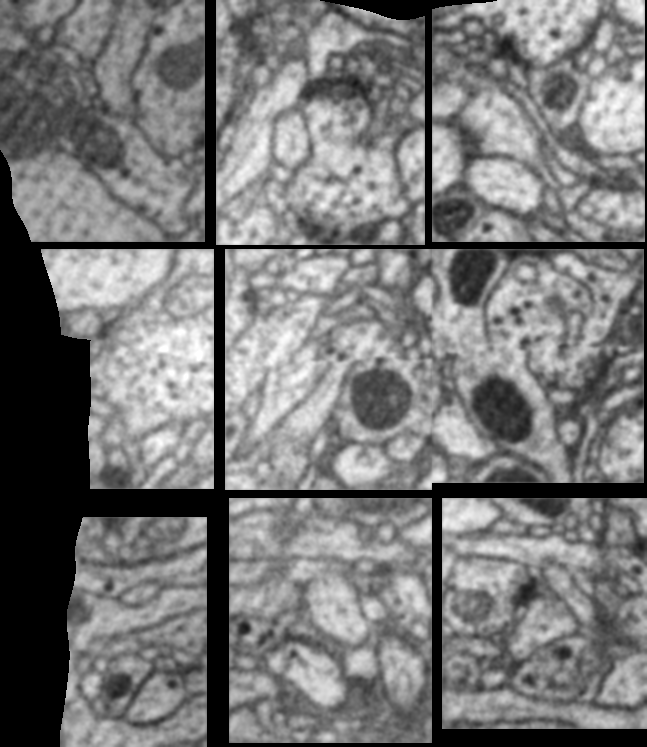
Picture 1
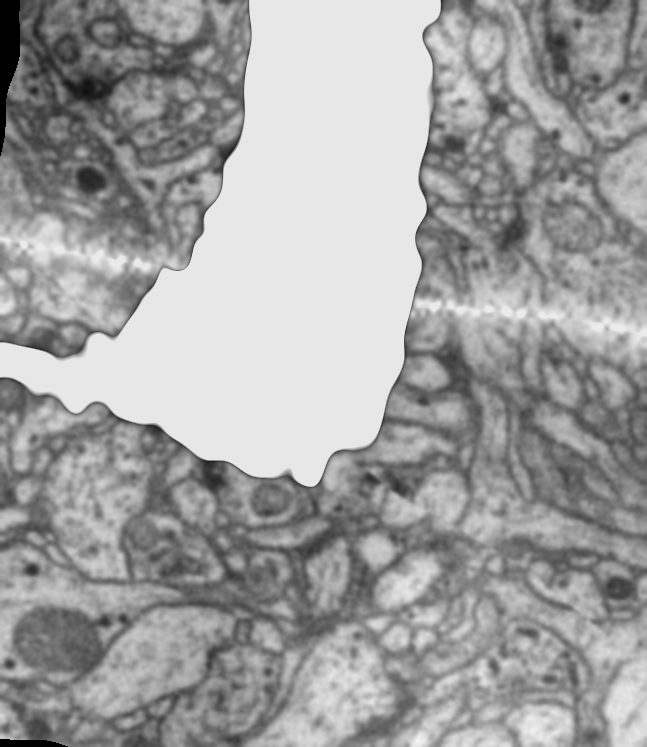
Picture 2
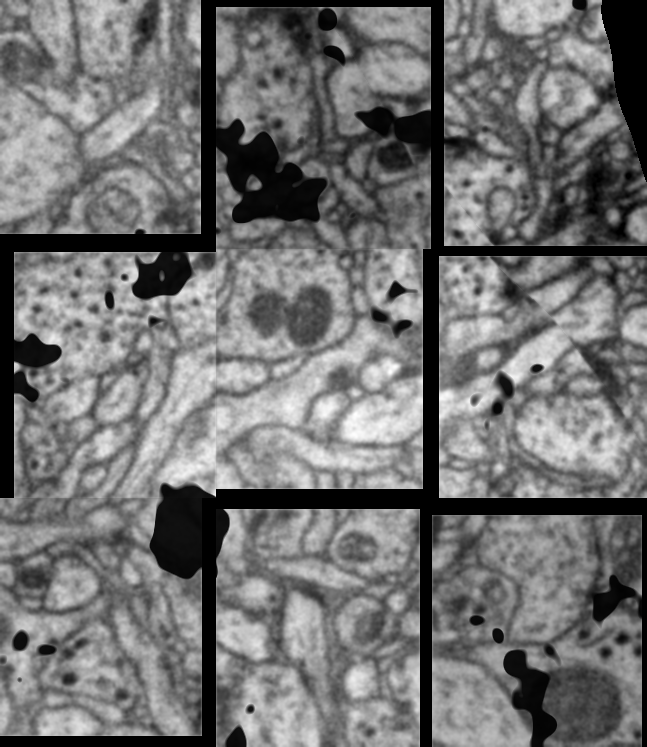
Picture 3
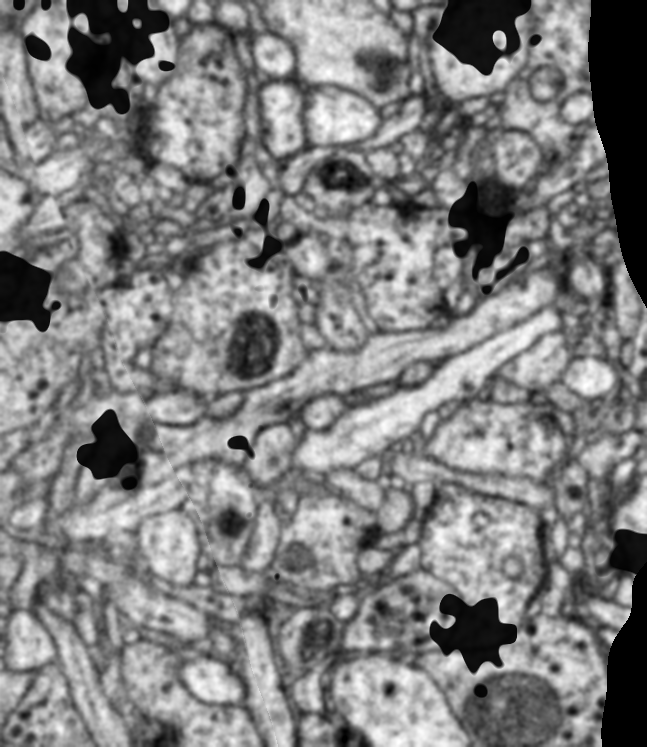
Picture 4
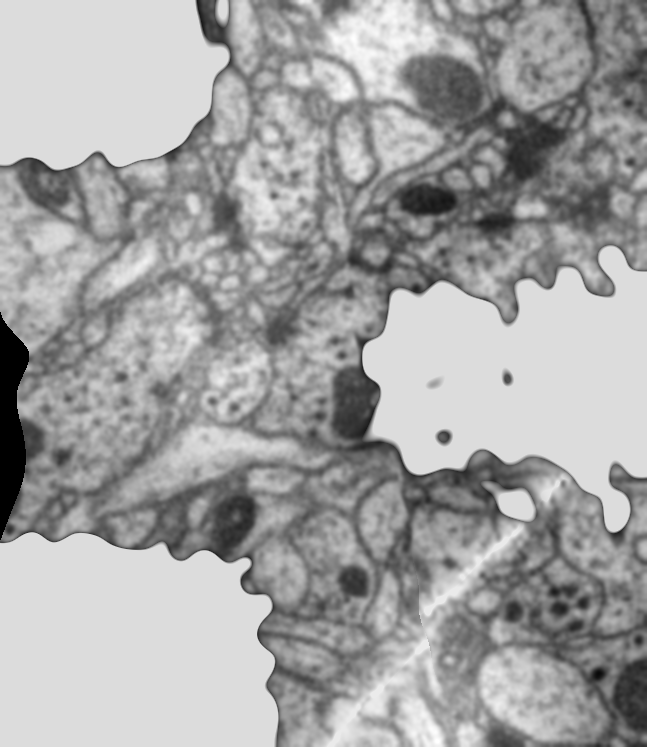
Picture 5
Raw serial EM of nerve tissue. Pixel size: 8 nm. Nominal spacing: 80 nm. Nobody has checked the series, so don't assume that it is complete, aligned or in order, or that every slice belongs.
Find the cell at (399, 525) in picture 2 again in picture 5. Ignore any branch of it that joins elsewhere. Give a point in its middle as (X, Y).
(281, 574)

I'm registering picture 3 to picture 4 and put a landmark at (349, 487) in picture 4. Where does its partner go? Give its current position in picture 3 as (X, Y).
(405, 456)

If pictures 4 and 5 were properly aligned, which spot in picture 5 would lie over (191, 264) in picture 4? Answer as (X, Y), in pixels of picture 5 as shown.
(290, 327)

